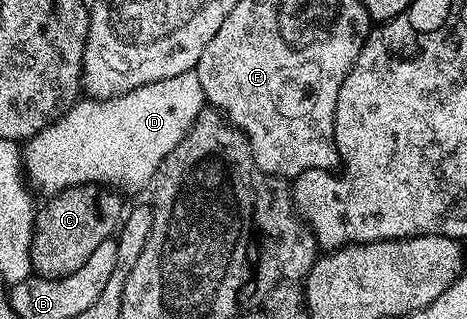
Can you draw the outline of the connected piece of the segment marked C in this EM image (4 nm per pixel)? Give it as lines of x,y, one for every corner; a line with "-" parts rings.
82,184
54,193
48,199
51,201
35,213
31,246
34,275
52,280
73,274
73,270
81,270
89,254
93,254
101,242
116,235
125,212
122,198
116,189
101,184

